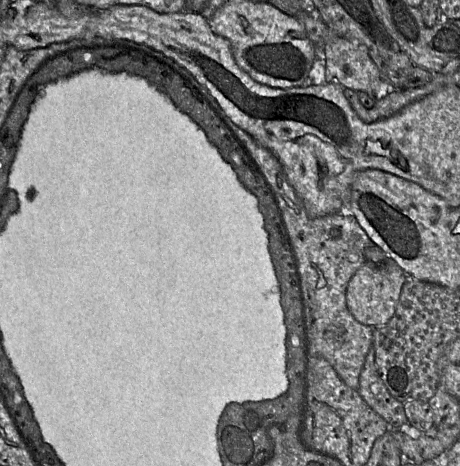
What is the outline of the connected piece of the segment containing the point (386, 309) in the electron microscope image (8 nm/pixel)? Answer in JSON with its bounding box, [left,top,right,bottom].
[346,261,406,328]

